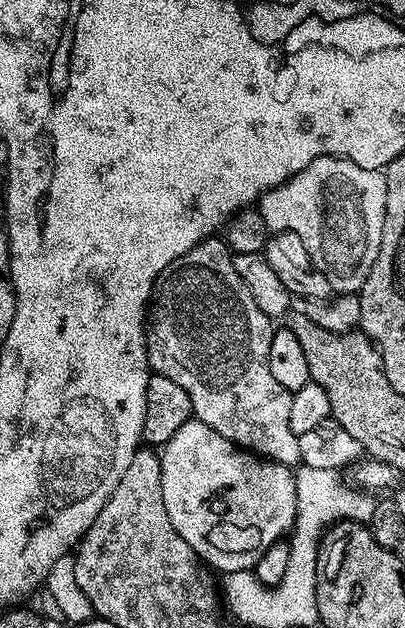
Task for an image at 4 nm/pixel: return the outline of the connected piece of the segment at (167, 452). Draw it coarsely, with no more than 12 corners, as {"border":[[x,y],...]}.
{"border":[[192,417],[162,444],[173,529],[216,572],[295,526],[295,471]]}

